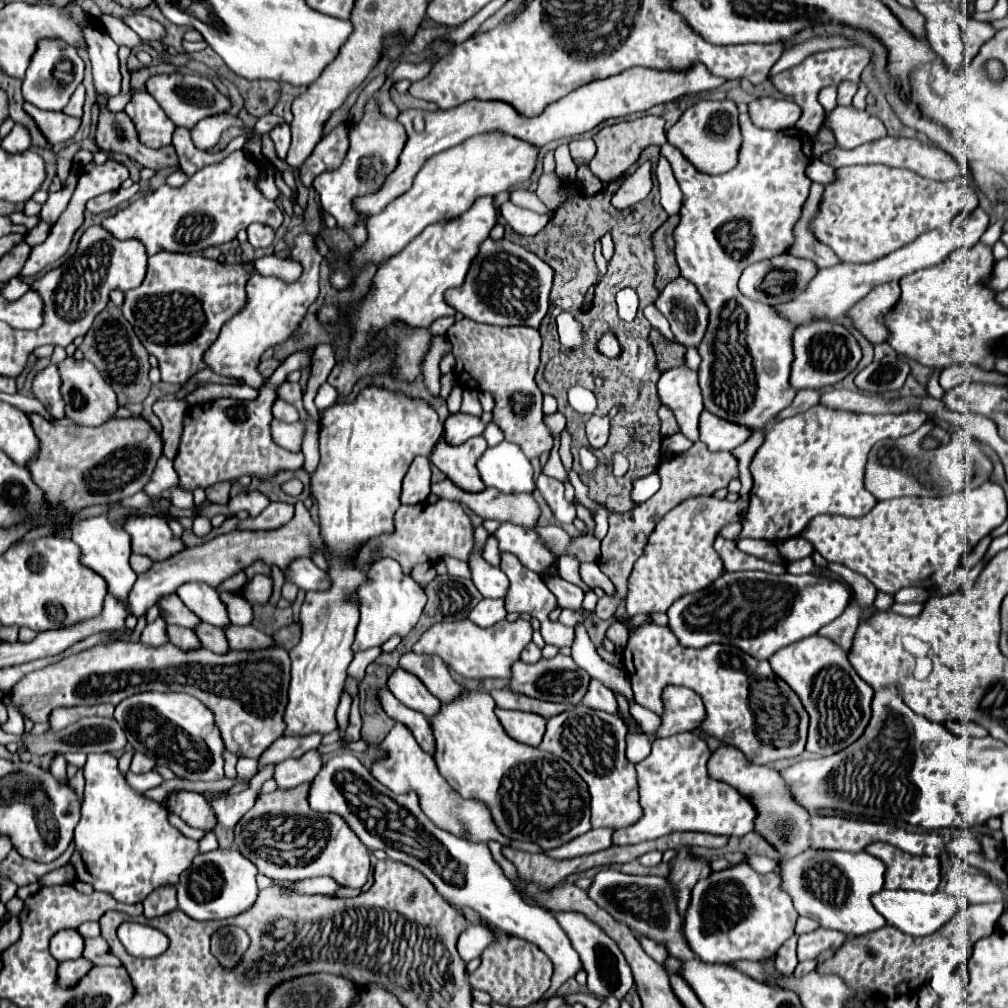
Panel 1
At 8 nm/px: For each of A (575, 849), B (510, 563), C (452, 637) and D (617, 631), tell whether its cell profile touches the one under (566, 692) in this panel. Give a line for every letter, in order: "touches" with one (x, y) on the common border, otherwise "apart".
A: apart
B: apart
C: touches (510, 668)
D: apart

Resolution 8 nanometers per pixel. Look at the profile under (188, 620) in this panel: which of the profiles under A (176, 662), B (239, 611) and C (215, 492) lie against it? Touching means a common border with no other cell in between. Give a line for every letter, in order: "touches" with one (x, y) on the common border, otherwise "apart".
A: apart
B: apart
C: apart

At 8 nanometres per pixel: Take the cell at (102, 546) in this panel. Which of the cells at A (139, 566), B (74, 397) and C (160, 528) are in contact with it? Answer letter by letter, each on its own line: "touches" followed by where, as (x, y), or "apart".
A: touches (130, 565)
B: apart
C: touches (128, 535)

